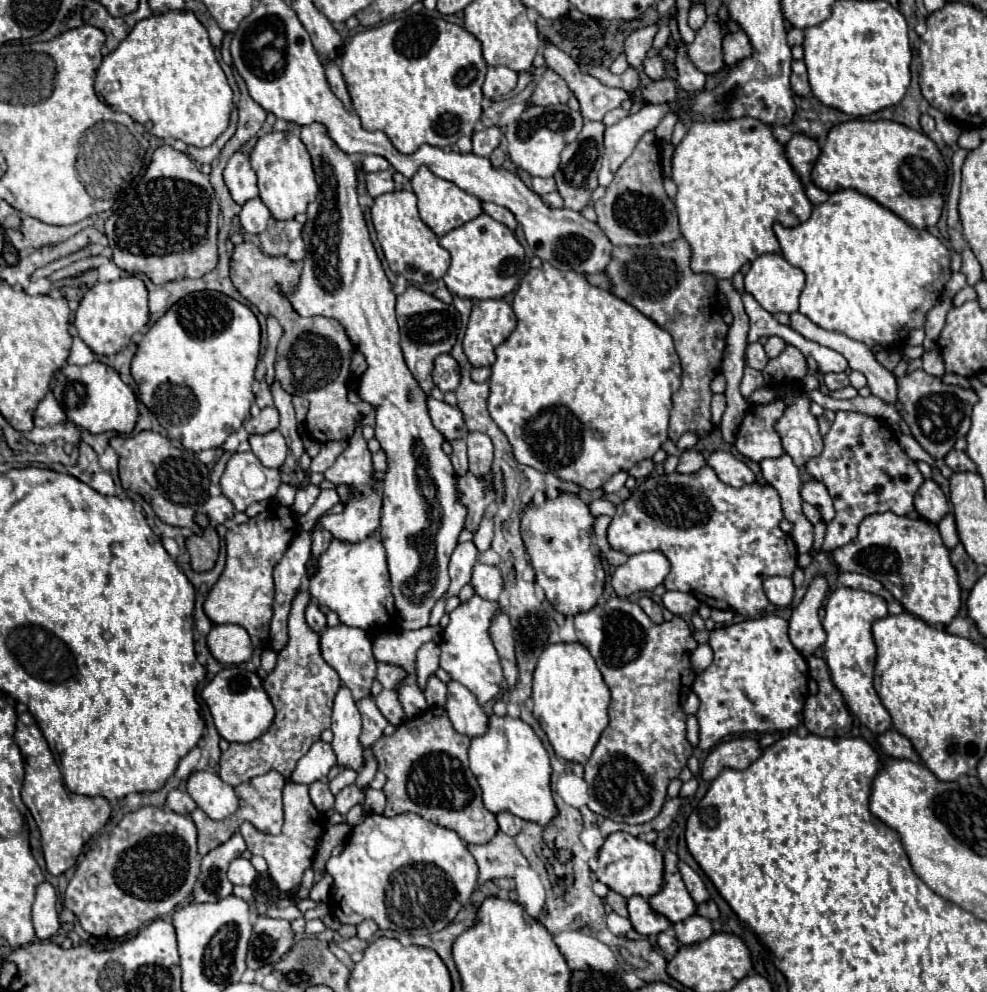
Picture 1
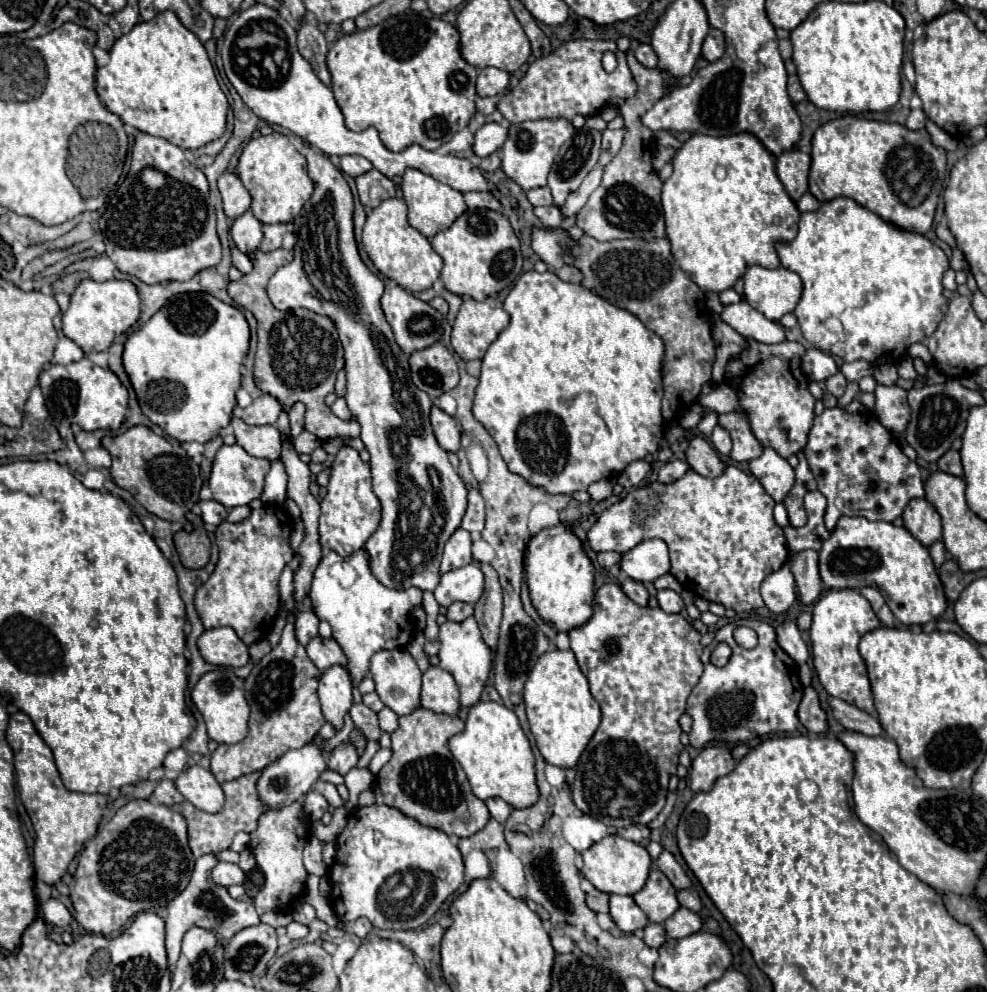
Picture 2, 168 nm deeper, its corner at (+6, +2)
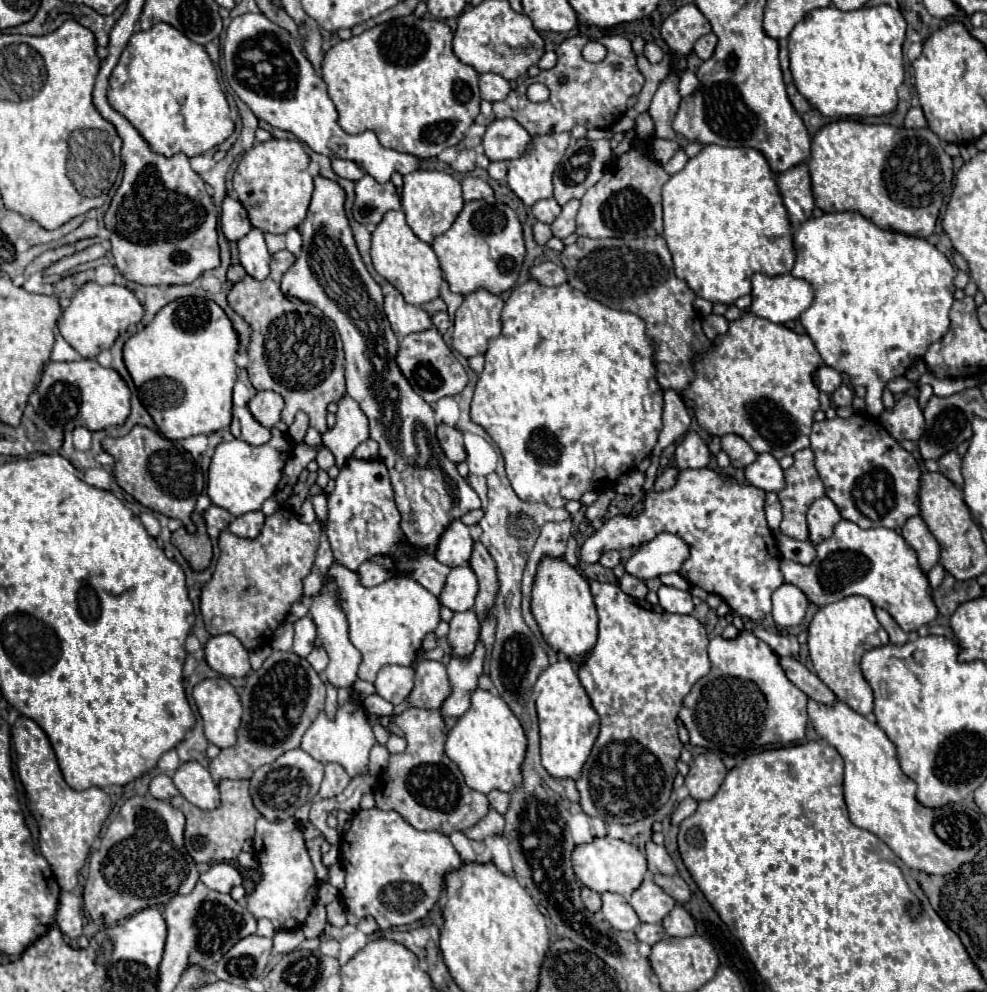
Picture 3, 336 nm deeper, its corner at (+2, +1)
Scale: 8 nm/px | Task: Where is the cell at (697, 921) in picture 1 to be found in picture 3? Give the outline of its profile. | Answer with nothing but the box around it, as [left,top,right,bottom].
[664,905,696,937]

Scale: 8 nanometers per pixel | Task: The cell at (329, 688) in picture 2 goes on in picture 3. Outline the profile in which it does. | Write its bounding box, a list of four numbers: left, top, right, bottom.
[310,583,360,689]

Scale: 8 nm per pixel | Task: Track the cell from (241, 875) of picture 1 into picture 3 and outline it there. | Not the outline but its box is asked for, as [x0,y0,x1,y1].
[200,863,242,893]

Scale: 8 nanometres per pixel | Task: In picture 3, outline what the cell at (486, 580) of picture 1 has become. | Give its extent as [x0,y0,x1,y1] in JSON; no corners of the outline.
[440,565,478,611]

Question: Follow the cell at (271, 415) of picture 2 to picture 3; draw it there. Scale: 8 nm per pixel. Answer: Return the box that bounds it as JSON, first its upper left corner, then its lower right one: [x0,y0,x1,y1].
[248,391,288,431]

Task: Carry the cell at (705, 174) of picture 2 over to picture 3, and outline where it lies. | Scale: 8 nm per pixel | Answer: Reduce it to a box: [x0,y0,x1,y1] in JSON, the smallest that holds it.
[662,145,796,305]

